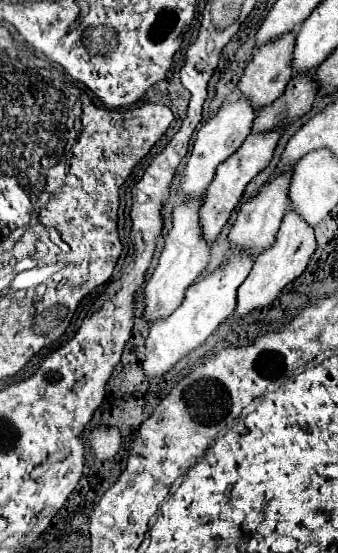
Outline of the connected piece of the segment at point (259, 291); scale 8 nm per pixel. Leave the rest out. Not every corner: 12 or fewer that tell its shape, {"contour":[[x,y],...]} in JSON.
{"contour":[[286,212],[238,288],[234,316],[270,306],[304,272],[314,230]]}

